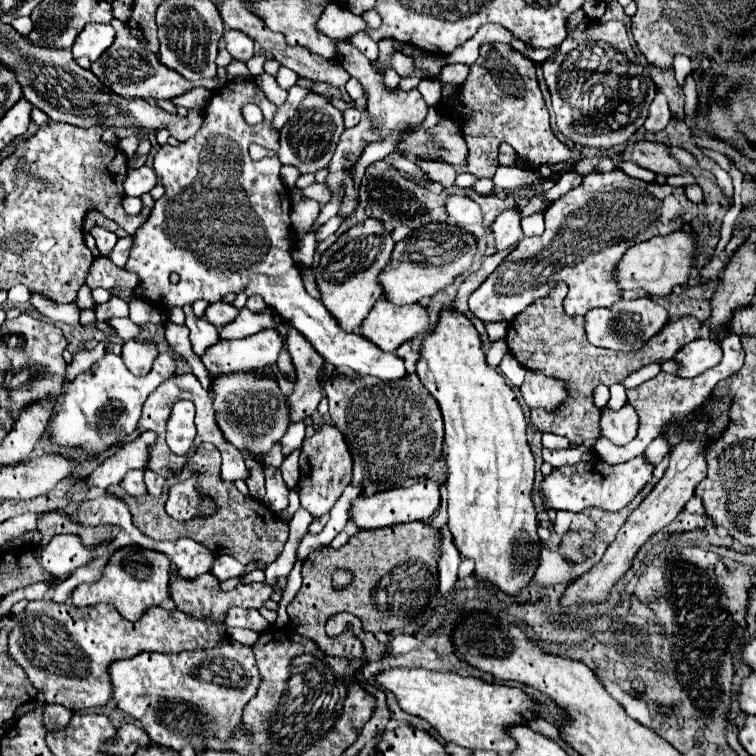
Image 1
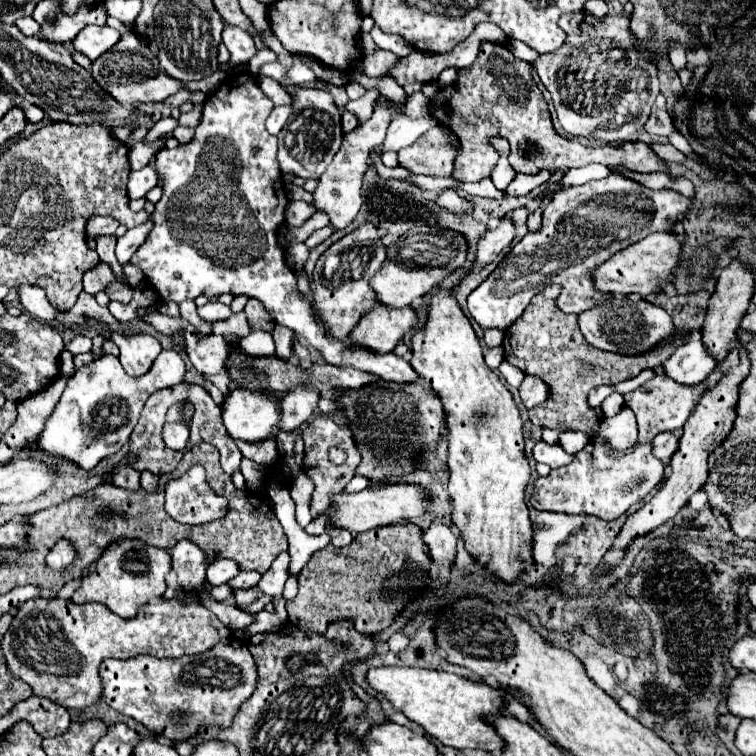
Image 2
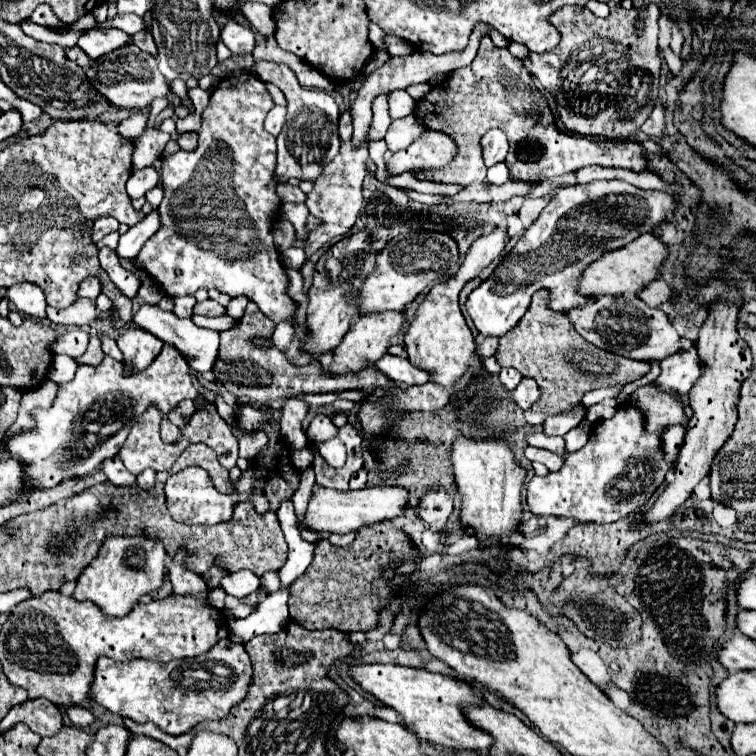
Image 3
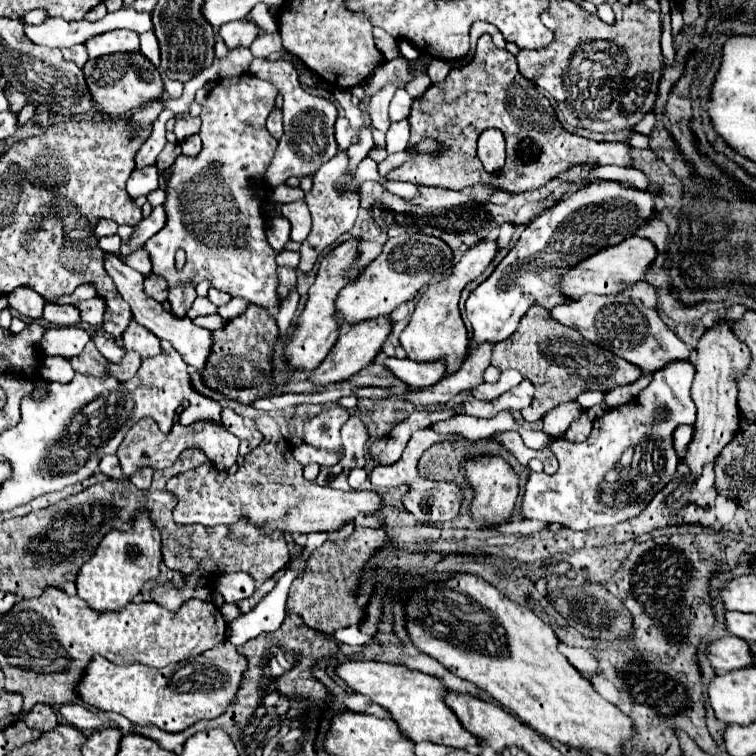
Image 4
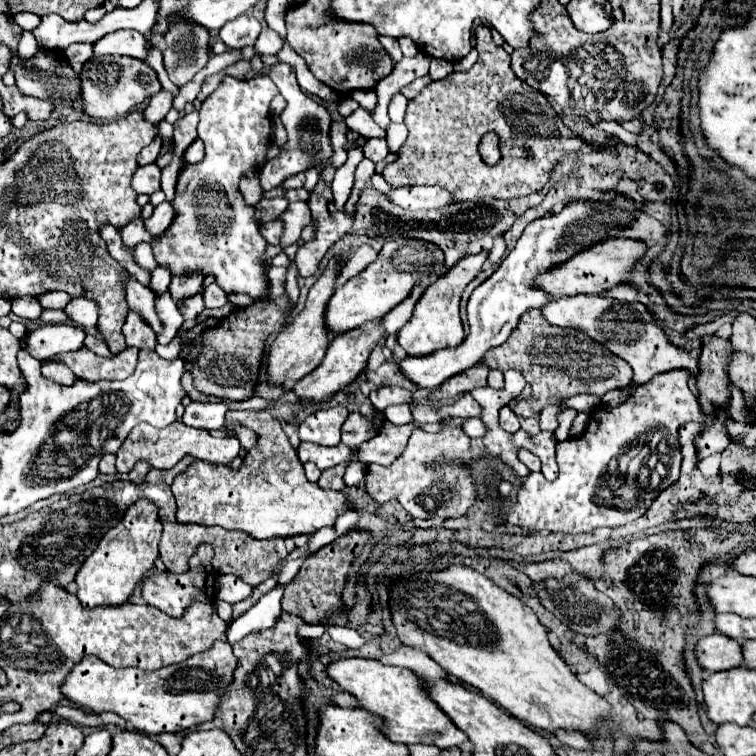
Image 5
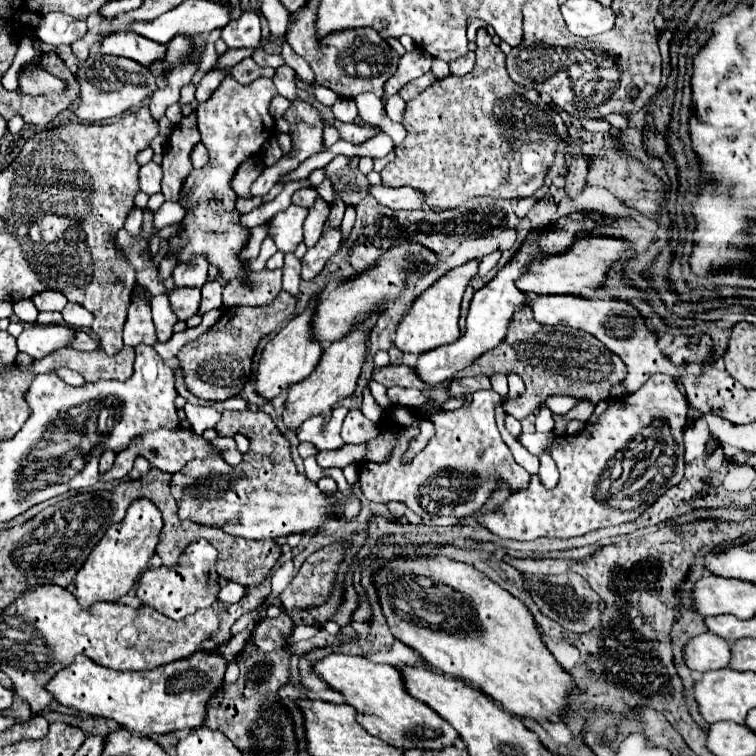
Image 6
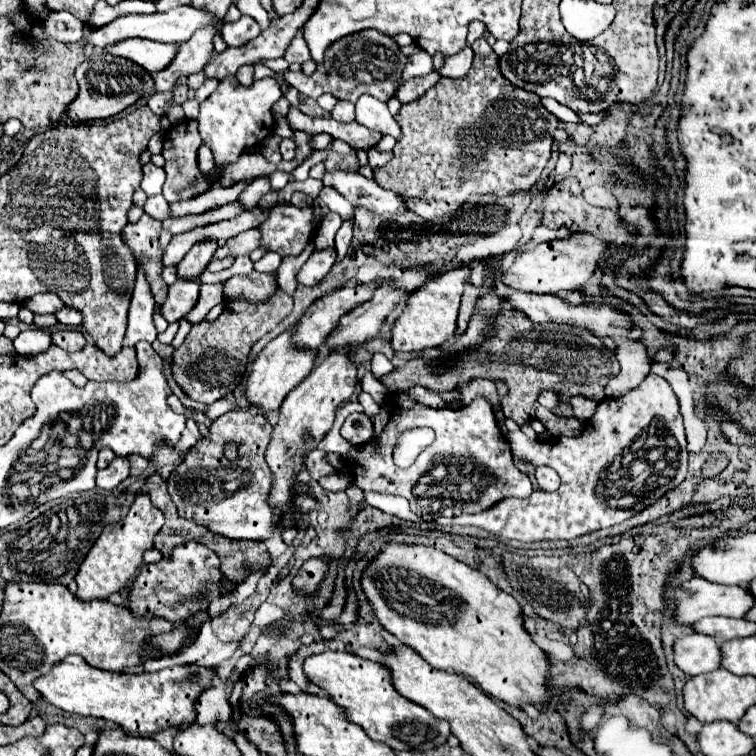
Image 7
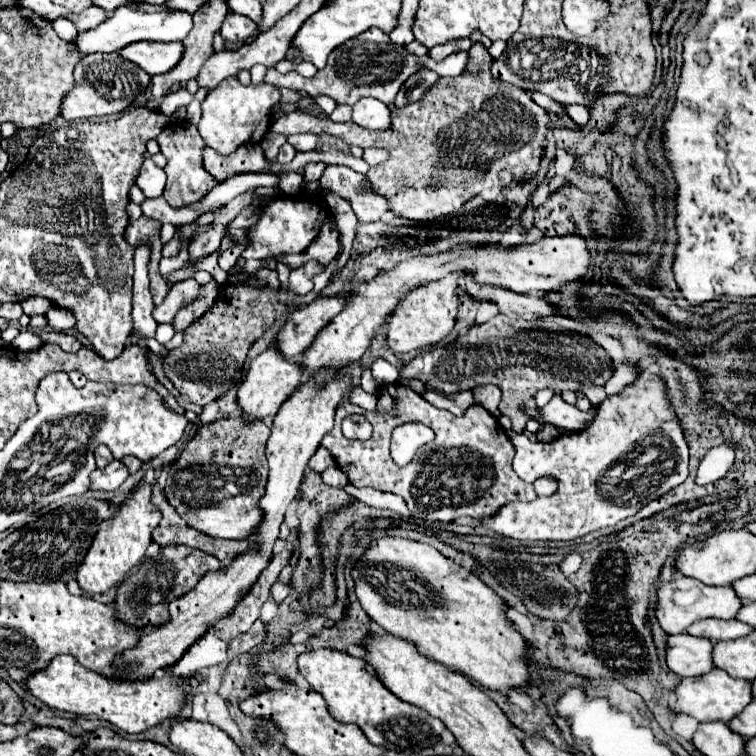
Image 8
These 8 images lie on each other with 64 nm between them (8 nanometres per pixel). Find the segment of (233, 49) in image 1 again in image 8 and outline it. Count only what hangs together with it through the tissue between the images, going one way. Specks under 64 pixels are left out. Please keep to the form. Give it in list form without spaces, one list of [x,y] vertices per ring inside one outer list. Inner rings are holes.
[[[228,14],[222,28],[220,28],[220,34],[226,42],[246,42],[250,36],[254,36],[256,32],[256,22],[252,22],[248,16],[242,16],[242,14]]]

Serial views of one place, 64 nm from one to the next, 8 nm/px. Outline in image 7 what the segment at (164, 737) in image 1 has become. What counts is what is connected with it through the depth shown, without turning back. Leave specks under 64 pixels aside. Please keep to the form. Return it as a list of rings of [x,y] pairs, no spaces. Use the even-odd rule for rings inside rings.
[[[68,656],[68,660],[56,664],[48,676],[36,680],[34,686],[46,702],[58,706],[64,712],[104,718],[116,722],[128,734],[146,736],[196,722],[196,700],[212,686],[214,676],[214,666],[196,664],[162,668],[158,672],[122,674],[94,668],[86,664],[82,656]]]

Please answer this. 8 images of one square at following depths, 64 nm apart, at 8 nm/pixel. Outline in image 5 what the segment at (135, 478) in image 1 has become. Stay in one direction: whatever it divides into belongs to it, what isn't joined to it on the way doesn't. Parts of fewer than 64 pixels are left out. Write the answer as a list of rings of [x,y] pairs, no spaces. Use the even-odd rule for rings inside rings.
[[[104,454],[104,458],[100,460],[100,472],[118,476],[118,472],[116,472],[116,456],[114,454]]]

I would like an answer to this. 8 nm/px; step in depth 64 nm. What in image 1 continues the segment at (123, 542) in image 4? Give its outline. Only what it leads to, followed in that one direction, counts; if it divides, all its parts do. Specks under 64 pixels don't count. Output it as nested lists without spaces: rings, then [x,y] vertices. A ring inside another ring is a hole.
[[[132,544],[132,546],[124,546],[124,548],[116,550],[108,560],[108,566],[106,566],[102,578],[96,584],[80,584],[74,590],[72,604],[78,608],[94,606],[100,602],[114,604],[118,608],[118,612],[126,620],[132,620],[132,622],[140,620],[150,608],[162,606],[164,600],[168,600],[168,596],[170,596],[170,590],[168,590],[170,560],[160,552],[144,550],[144,562],[140,562],[136,548],[140,548],[140,546]]]

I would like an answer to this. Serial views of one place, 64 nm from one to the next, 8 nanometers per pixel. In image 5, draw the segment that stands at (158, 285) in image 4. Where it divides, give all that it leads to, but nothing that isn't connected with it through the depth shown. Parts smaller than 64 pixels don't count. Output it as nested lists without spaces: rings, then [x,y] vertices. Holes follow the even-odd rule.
[[[154,268],[150,272],[151,281],[149,288],[156,294],[156,296],[162,296],[166,290],[168,290],[168,284],[170,284],[170,272],[164,270],[164,268]]]

